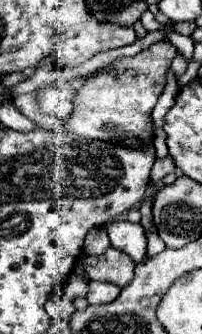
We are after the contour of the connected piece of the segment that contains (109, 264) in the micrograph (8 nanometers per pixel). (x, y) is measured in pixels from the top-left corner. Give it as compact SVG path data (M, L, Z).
M109 247L101 257L85 257L85 269L93 281L107 281L117 287L125 287L133 279L135 263L129 261L129 255Z

